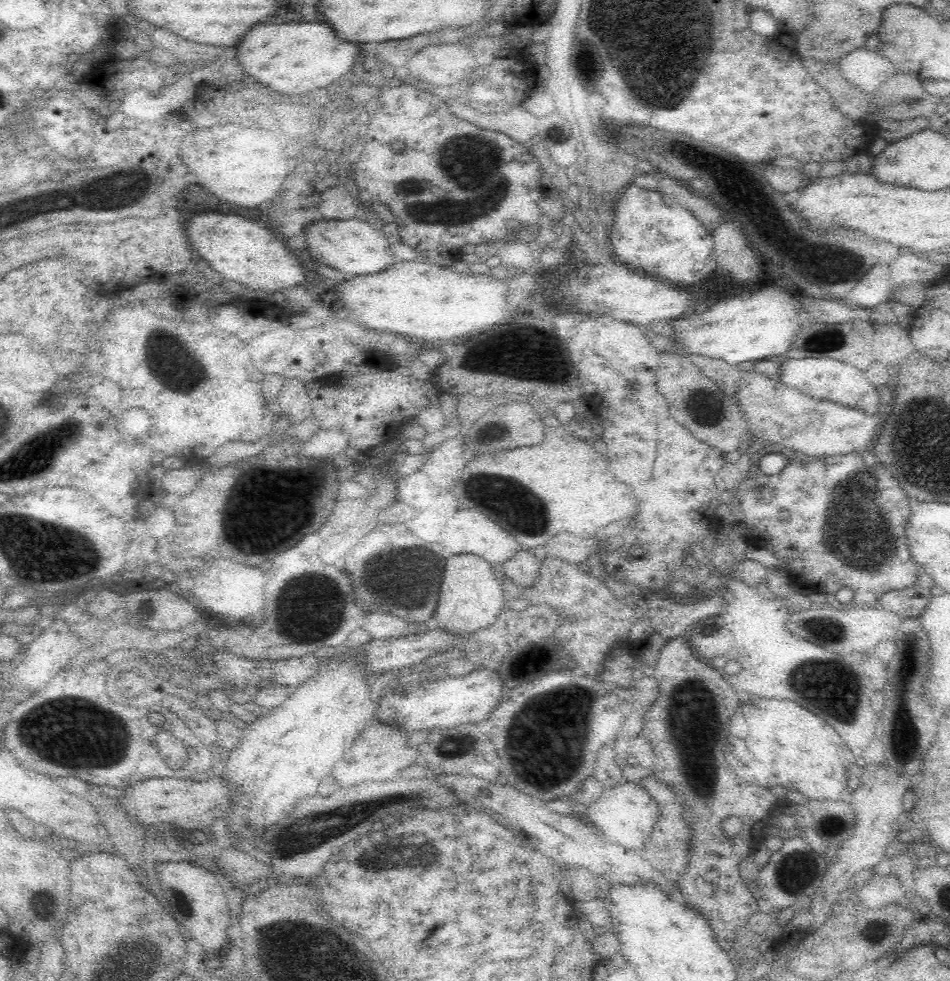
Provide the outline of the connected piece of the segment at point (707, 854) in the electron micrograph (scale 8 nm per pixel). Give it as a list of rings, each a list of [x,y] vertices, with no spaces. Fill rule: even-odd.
[[[682,636],[670,638],[660,648],[660,654],[648,672],[658,680],[658,698],[646,712],[646,718],[664,720],[668,742],[678,752],[676,756],[680,760],[680,768],[686,778],[694,780],[694,784],[688,784],[688,780],[682,782],[682,778],[676,784],[668,782],[676,793],[680,790],[683,808],[678,813],[693,830],[689,842],[689,865],[684,874],[674,878],[679,898],[704,915],[716,940],[728,952],[732,948],[728,944],[734,944],[732,940],[736,940],[736,928],[746,926],[746,918],[758,909],[756,897],[752,897],[754,892],[742,890],[744,882],[738,876],[738,864],[752,850],[752,838],[771,830],[770,810],[779,801],[774,793],[766,790],[767,787],[758,792],[758,786],[754,790],[749,783],[742,784],[741,778],[730,770],[730,766],[722,764],[730,716],[740,706],[740,700],[746,700],[724,678],[724,673],[699,657]],[[710,876],[732,876],[730,880],[734,882],[724,884],[730,890],[707,890],[703,884]]]

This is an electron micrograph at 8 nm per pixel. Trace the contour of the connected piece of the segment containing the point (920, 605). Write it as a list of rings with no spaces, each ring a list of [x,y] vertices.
[[[921,579],[905,589],[885,592],[878,598],[875,605],[901,614],[903,618],[919,617],[934,592],[932,586]]]

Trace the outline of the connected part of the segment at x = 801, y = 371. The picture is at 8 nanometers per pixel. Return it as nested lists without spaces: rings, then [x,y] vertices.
[[[802,358],[802,360],[784,360],[782,368],[780,368],[779,376],[782,378],[780,382],[784,382],[786,386],[794,386],[806,394],[812,394],[818,400],[832,400],[850,408],[858,408],[864,410],[866,414],[874,414],[878,410],[880,398],[878,398],[878,388],[874,384],[870,384],[864,376],[854,366],[848,366],[844,362],[836,362],[836,360],[828,360],[828,358]]]

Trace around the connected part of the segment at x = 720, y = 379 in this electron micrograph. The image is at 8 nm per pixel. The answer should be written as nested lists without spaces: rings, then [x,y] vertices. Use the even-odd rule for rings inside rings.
[[[690,354],[688,358],[704,375],[716,382],[728,396],[732,396],[736,392],[736,386],[741,376],[741,369],[737,365],[730,366],[724,360],[712,360],[710,357],[704,358],[704,356],[694,356],[694,354]]]

